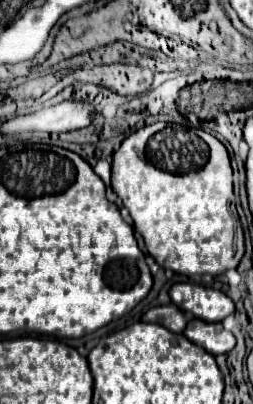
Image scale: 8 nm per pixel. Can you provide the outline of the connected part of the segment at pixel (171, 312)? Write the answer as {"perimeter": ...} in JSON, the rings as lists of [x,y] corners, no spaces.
{"perimeter":[[[177,305],[155,307],[155,309],[151,309],[147,313],[145,319],[147,321],[153,321],[153,323],[161,323],[163,327],[167,327],[173,333],[183,333],[183,329],[187,325],[187,315]]]}

